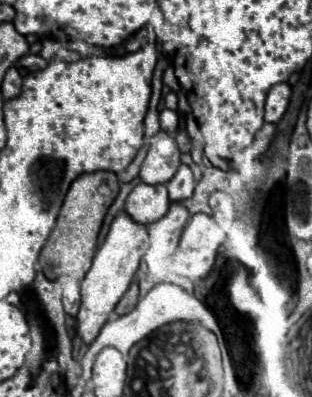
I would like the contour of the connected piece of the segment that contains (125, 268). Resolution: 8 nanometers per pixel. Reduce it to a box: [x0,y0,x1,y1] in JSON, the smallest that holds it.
[76,210,148,344]

